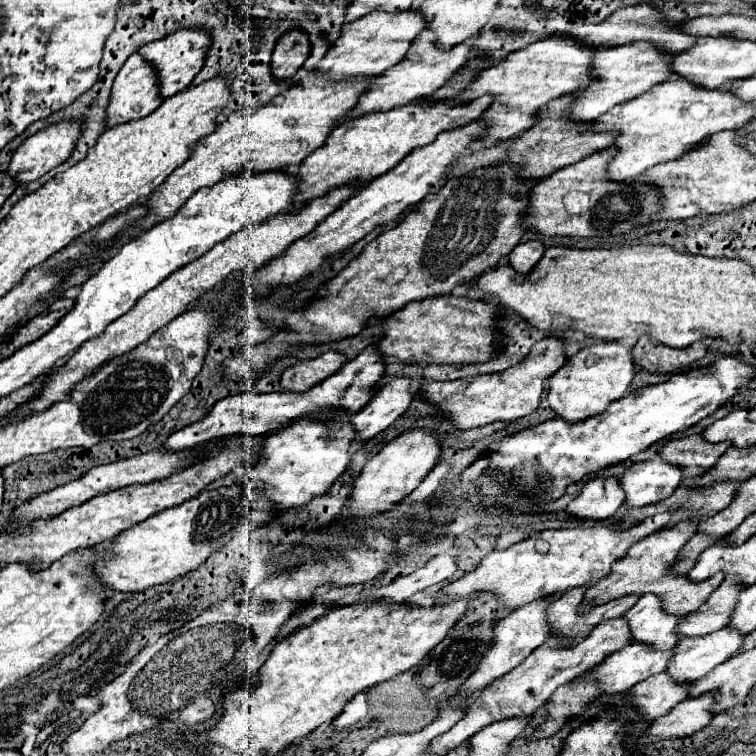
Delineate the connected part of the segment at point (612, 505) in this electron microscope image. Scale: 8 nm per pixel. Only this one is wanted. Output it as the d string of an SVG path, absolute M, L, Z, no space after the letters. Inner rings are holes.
M595 478L585 484L581 494L565 508L579 520L607 520L625 502L625 492L617 478Z

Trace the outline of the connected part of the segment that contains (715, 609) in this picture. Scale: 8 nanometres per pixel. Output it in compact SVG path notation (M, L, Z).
M729 576L721 582L721 588L717 588L709 600L693 614L685 616L675 632L679 636L707 636L711 632L717 632L727 626L729 616L737 604L737 596L741 594L741 586L735 584L735 576Z

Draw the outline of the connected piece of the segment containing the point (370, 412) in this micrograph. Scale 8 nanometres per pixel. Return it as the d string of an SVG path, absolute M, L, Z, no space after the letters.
M395 378L391 384L379 388L369 404L351 416L355 428L353 442L369 442L379 432L387 430L411 404L411 378Z

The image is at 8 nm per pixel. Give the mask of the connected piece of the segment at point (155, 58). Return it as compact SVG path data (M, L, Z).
M181 28L181 30L173 32L171 36L167 36L165 40L155 40L155 42L139 48L139 54L145 56L155 66L155 70L159 74L163 98L169 98L169 96L189 88L193 78L203 68L203 62L205 62L207 50L209 50L209 42L211 42L211 34L207 30L203 30L203 28Z

